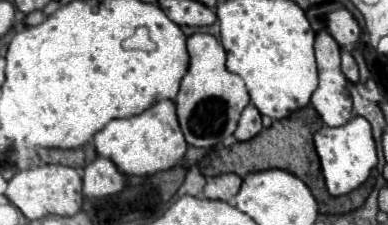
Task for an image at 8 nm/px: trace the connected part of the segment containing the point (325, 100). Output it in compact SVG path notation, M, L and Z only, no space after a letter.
M325 29L317 31L315 57L319 69L319 87L311 95L311 105L317 109L325 125L345 125L351 117L351 93L341 71L341 47Z

